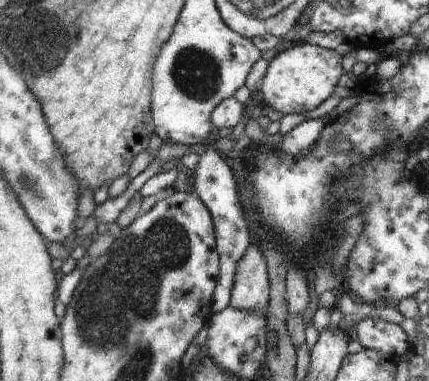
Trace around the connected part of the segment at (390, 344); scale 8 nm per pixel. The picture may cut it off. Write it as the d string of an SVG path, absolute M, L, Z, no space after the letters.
M380 319L363 321L357 325L354 338L364 349L376 350L398 358L409 347L406 333L398 326Z

